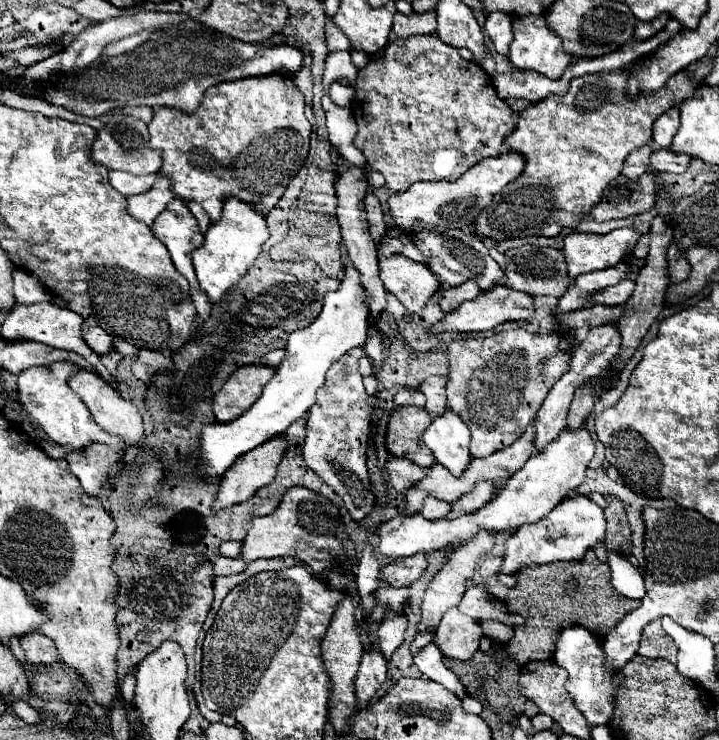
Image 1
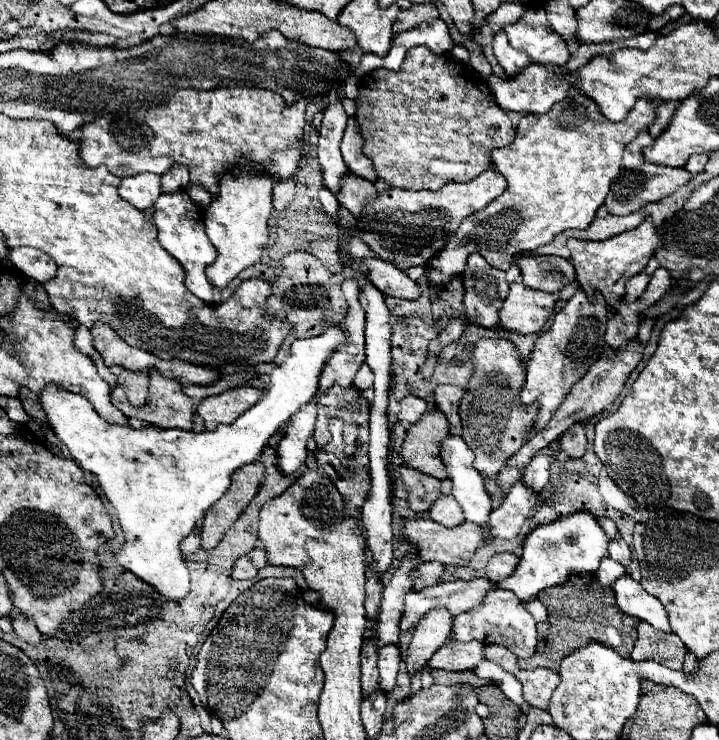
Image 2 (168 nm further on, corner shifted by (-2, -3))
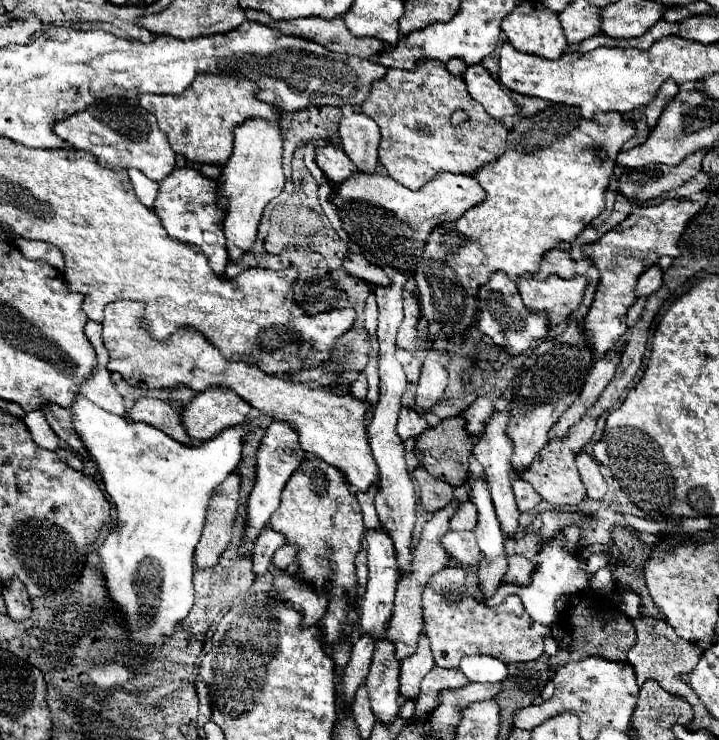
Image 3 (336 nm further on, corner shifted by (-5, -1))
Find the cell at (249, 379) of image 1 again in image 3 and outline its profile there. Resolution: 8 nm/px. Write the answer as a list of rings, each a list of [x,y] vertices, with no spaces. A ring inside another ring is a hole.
[[[209,388],[199,392],[183,412],[183,426],[197,440],[209,440],[223,428],[247,420],[251,406],[233,390]]]

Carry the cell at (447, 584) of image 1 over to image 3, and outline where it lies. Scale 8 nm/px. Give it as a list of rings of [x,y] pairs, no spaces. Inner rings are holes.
[[[421,634],[415,654],[401,662],[401,676],[399,676],[399,680],[401,680],[401,696],[403,698],[417,698],[419,684],[433,666],[435,666],[435,658],[431,654],[427,634]]]

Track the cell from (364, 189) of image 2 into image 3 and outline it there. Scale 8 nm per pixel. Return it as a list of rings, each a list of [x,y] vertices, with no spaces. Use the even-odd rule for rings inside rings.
[[[327,144],[317,148],[315,152],[315,162],[317,166],[323,170],[323,174],[327,176],[327,180],[331,184],[341,184],[345,182],[351,174],[357,172],[355,164],[347,158],[347,154],[341,150],[341,146],[337,144]]]

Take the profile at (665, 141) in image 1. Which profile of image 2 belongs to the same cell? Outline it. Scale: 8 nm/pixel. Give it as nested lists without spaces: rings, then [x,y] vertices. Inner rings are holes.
[[[660,102],[660,104],[658,104],[658,108],[656,108],[656,120],[654,120],[654,124],[648,128],[648,132],[650,132],[652,138],[660,136],[660,132],[668,126],[668,120],[672,118],[672,112],[674,112],[676,108],[678,108],[676,102]]]

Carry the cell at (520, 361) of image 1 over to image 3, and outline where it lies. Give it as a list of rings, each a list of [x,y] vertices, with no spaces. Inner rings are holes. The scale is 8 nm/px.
[[[495,410],[493,416],[485,422],[483,426],[483,434],[477,436],[477,442],[473,444],[473,454],[475,458],[481,462],[483,470],[485,470],[485,476],[487,476],[487,484],[489,484],[489,490],[491,490],[491,496],[493,496],[493,504],[495,504],[495,510],[497,510],[497,518],[501,522],[501,528],[503,528],[503,534],[509,536],[513,534],[519,524],[519,510],[515,506],[515,498],[511,494],[511,438],[507,438],[507,422],[509,422],[509,410]]]

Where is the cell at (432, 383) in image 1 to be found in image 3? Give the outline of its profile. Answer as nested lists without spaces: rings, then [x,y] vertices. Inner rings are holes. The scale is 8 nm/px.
[[[477,398],[461,416],[467,420],[465,424],[465,432],[471,434],[471,436],[477,436],[481,434],[483,430],[483,424],[487,422],[487,418],[493,414],[491,410],[495,410],[493,402],[487,400],[487,398]]]

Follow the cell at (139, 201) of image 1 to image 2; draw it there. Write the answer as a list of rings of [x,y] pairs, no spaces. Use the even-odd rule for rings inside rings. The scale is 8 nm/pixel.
[[[174,164],[164,176],[162,176],[162,192],[176,192],[186,188],[190,182],[188,178],[188,168]]]

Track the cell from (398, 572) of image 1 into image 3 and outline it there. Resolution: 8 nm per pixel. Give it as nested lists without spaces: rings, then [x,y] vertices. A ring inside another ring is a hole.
[[[445,566],[429,578],[423,594],[423,622],[425,634],[431,640],[431,650],[437,666],[459,668],[465,656],[493,656],[505,664],[531,662],[543,654],[543,636],[549,632],[547,626],[537,624],[523,608],[519,596],[511,594],[497,608],[479,606],[473,596],[467,596],[465,570]]]

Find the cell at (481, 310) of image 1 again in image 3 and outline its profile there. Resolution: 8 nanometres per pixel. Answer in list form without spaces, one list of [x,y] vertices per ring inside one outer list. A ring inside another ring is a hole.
[[[549,276],[543,282],[535,278],[531,280],[521,278],[519,294],[527,310],[547,316],[549,326],[557,326],[581,304],[585,284],[587,284],[585,276],[575,276],[569,280]]]

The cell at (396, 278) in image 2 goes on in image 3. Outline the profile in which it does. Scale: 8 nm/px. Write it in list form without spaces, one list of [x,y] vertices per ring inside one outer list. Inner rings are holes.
[[[347,254],[345,256],[345,264],[343,268],[355,276],[355,278],[361,278],[369,284],[375,284],[375,286],[389,286],[389,278],[383,274],[383,270],[379,270],[379,266],[371,264],[367,258],[363,258],[363,254]]]

